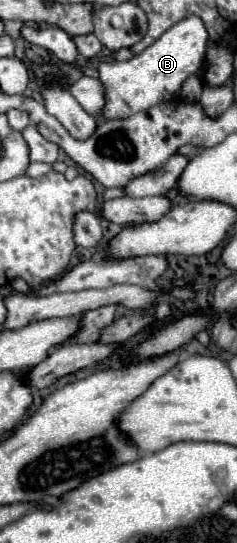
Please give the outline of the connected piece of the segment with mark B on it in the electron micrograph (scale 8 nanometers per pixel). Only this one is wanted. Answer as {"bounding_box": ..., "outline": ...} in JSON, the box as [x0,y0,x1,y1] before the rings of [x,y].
{"bounding_box":[100,16,208,118],"outline":[[[188,16],[164,32],[142,54],[126,62],[100,62],[100,80],[106,86],[106,114],[104,118],[128,118],[140,110],[148,110],[158,102],[178,96],[184,80],[202,66],[208,46],[208,30],[200,16]]]}

